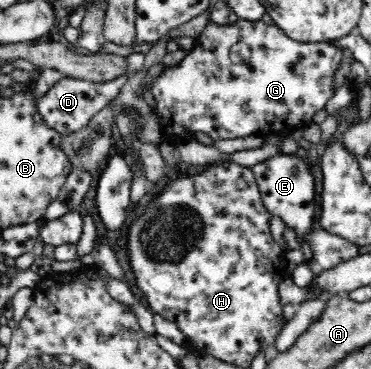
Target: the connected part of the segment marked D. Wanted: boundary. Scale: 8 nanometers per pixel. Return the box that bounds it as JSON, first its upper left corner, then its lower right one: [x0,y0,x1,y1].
[37,52,145,134]

